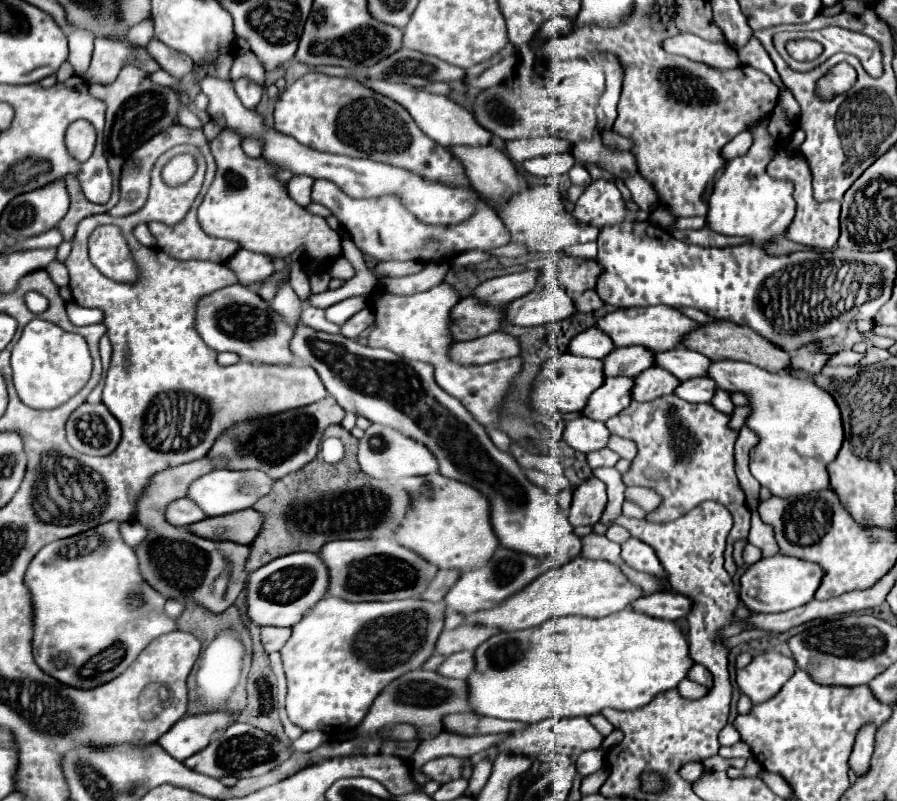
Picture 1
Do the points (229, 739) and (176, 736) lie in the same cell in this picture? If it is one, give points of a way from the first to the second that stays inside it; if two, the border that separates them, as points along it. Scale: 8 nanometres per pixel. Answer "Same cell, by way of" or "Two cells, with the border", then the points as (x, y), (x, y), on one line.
Two cells, with the border (183, 762), (186, 758), (206, 748), (215, 737), (224, 732), (233, 722)

